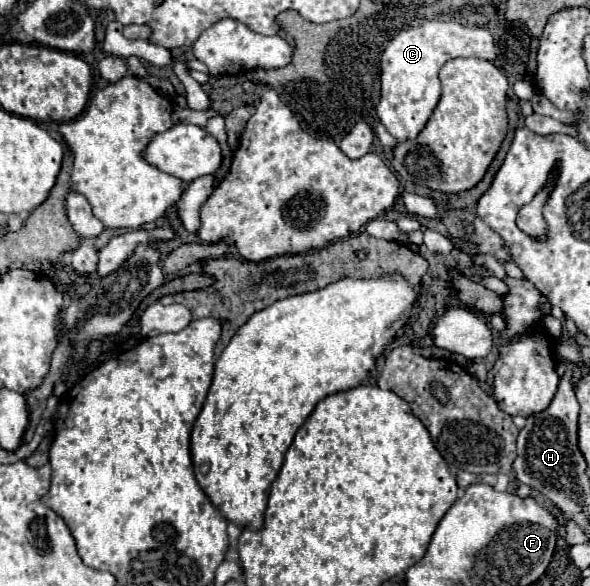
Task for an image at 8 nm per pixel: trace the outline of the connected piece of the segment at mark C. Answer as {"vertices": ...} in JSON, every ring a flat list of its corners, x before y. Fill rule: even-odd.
{"vertices":[[427,20,417,28,399,32,381,56,381,100,377,106,379,122,389,130,397,142,413,140,425,128,433,114,439,96,439,68,457,56,475,56,483,60,497,58,497,46,487,28,465,28,457,22]]}

